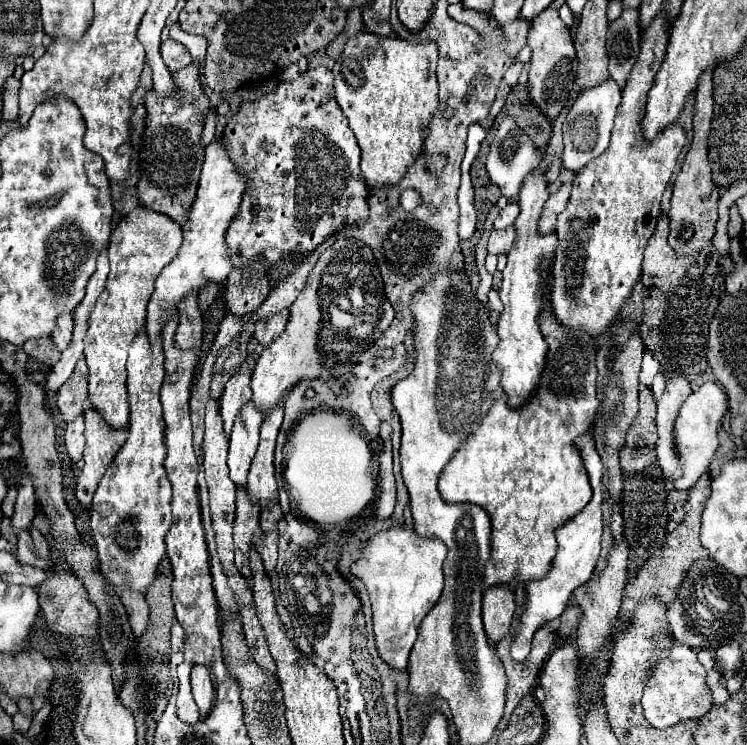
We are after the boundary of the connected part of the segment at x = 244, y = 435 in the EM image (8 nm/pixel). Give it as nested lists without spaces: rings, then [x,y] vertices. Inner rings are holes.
[[[249,400],[235,418],[227,464],[229,464],[229,476],[237,486],[245,486],[247,482],[247,472],[259,442],[261,422],[263,422],[263,414],[259,412],[259,408],[255,408],[253,400]]]

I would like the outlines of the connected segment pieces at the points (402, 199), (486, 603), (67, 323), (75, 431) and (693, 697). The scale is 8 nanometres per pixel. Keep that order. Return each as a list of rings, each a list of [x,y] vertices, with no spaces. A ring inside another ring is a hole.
[[[407,188],[399,196],[399,204],[405,212],[413,212],[417,206],[421,206],[421,194],[415,188]]]
[[[495,584],[483,592],[483,624],[491,644],[507,636],[513,614],[515,598],[507,584]]]
[[[59,314],[55,330],[53,330],[51,336],[53,336],[53,340],[55,340],[55,344],[59,346],[61,352],[69,346],[71,334],[73,334],[73,318],[71,318],[71,314]]]
[[[79,416],[67,424],[65,446],[67,446],[67,454],[71,456],[73,462],[79,462],[83,458],[83,448],[85,448],[85,434],[83,432],[85,432],[83,416]]]
[[[671,638],[667,648],[655,646],[655,656],[657,660],[651,660],[651,678],[641,698],[647,722],[653,728],[669,728],[681,720],[697,720],[703,716],[711,708],[711,690],[705,682],[705,670],[697,660],[697,652],[677,638]],[[661,650],[665,650],[667,656],[659,656]]]

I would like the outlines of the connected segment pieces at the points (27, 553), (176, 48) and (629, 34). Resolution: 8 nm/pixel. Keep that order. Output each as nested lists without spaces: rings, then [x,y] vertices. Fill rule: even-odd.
[[[29,528],[21,530],[19,536],[17,536],[17,558],[21,564],[31,564],[31,566],[37,566],[37,568],[47,568],[49,562],[47,560],[41,560],[35,556],[35,550],[33,550],[33,544],[31,544],[31,532]]]
[[[171,38],[161,42],[161,56],[163,56],[163,62],[167,64],[167,68],[171,72],[177,72],[177,70],[181,70],[183,66],[187,66],[191,62],[189,50],[183,44],[179,44]]]
[[[627,8],[615,22],[609,24],[607,32],[609,74],[611,78],[615,78],[615,82],[619,82],[621,88],[625,86],[625,80],[637,60],[639,40],[641,40],[639,10]]]

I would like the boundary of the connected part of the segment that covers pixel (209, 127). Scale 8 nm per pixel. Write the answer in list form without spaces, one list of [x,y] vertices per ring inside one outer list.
[[[211,108],[211,112],[205,118],[205,128],[203,128],[201,135],[205,147],[213,140],[213,136],[215,136],[215,118],[217,118],[217,112],[215,112],[215,108]]]

